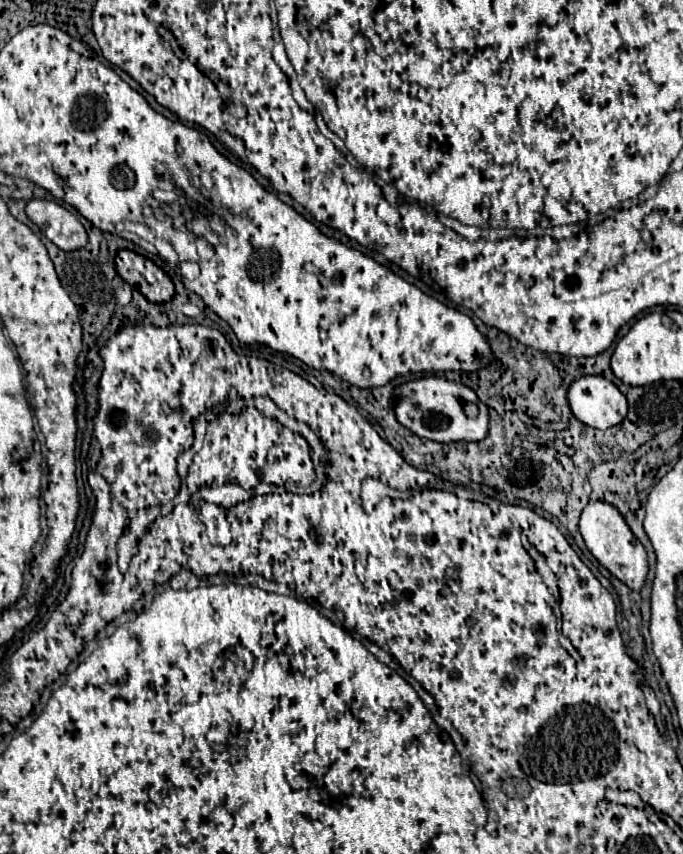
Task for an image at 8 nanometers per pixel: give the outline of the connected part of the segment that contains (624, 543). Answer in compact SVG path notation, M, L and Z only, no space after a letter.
M589 502L581 512L579 532L587 550L599 560L601 566L605 566L617 580L627 584L631 592L641 592L647 578L647 554L615 506L607 502Z

